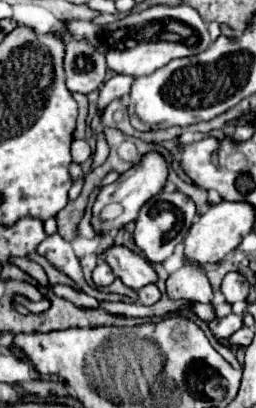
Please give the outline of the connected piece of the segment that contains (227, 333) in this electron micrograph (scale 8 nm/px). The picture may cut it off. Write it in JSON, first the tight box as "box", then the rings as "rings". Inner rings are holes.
{"box":[208,314,240,338],"rings":[[[230,314],[230,316],[226,316],[226,320],[214,320],[214,322],[208,322],[208,328],[214,332],[216,338],[230,338],[230,336],[238,330],[238,324],[240,324],[240,318],[238,318],[236,314]],[[232,318],[236,320],[236,326],[230,326],[230,324],[234,324]]]}

